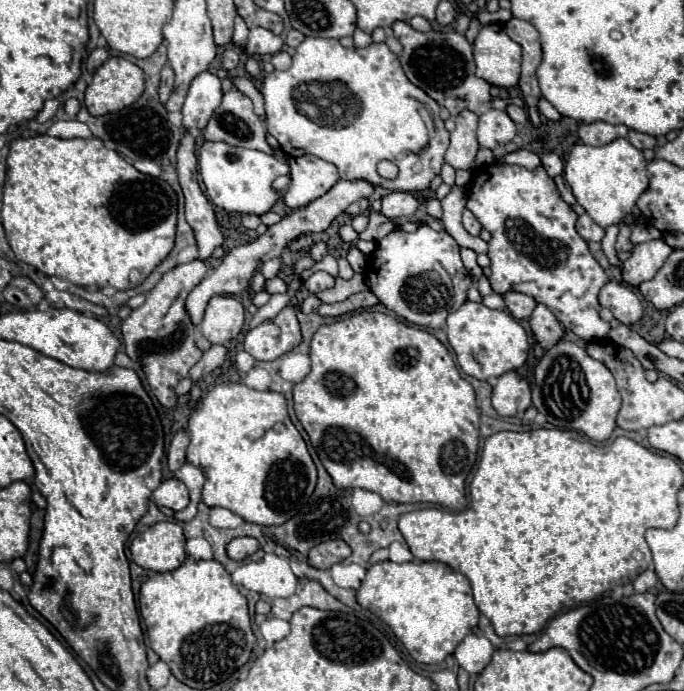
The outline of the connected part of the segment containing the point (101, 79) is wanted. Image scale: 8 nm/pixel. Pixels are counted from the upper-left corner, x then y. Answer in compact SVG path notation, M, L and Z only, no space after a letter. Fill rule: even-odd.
M108 57L86 89L90 115L106 115L130 107L144 91L144 71L124 57Z

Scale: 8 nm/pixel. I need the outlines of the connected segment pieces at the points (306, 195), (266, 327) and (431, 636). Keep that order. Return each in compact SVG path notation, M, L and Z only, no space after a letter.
M314 155L288 159L292 183L286 191L286 205L292 209L306 207L310 201L322 197L340 177L338 169Z
M292 305L284 307L274 319L268 319L246 333L244 351L258 361L274 361L292 351L302 341L300 323Z
M380 561L370 565L356 591L356 601L378 615L404 643L412 659L420 663L442 663L474 631L480 617L468 579L438 561Z

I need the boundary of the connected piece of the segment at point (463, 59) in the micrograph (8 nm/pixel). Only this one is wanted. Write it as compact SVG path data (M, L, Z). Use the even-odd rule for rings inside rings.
M398 21L392 25L394 37L402 43L404 53L400 57L400 63L404 67L406 77L418 85L424 93L428 93L438 105L444 105L452 117L456 117L462 109L476 111L480 105L490 103L490 85L484 79L478 79L474 75L474 57L472 57L472 45L466 41L464 35L456 31L430 31L420 33L412 29L408 23Z

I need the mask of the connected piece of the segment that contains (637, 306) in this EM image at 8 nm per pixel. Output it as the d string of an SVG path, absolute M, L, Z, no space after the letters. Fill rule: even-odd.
M608 281L598 295L598 301L602 307L608 307L614 317L624 325L634 325L642 319L642 303L634 289L624 287L616 281Z

